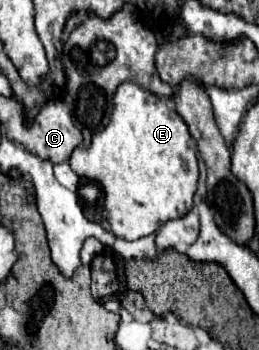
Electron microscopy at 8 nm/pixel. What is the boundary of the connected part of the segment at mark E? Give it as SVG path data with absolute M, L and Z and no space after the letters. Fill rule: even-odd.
M132 81L118 85L108 127L92 137L90 149L76 149L70 167L100 185L104 229L134 241L152 235L166 221L184 217L192 209L198 187L198 159L186 123L164 101Z

